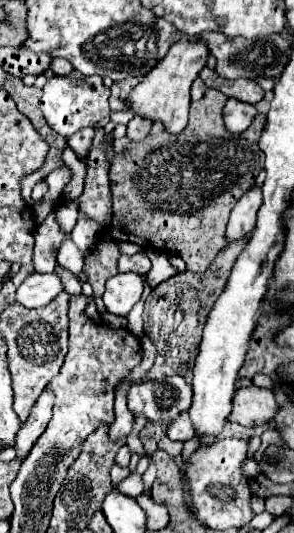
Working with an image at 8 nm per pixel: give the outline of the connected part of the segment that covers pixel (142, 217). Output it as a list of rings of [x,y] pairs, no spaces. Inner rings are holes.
[[[207,88],[205,96],[197,102],[191,102],[189,124],[185,132],[177,136],[169,136],[161,132],[157,124],[153,124],[151,134],[143,142],[129,142],[127,138],[115,140],[117,158],[111,164],[111,192],[113,192],[113,222],[103,230],[101,240],[93,248],[91,256],[85,260],[83,272],[93,286],[93,296],[101,296],[105,290],[105,282],[117,274],[117,258],[119,250],[113,244],[115,240],[133,240],[139,246],[149,246],[167,252],[179,252],[191,272],[205,272],[205,268],[215,260],[217,252],[227,244],[225,242],[225,226],[229,214],[237,200],[255,186],[255,178],[263,170],[263,156],[259,148],[249,148],[251,142],[229,142],[235,136],[223,126],[223,108],[227,104],[227,96],[215,88]],[[129,148],[131,158],[123,158],[121,150]]]

